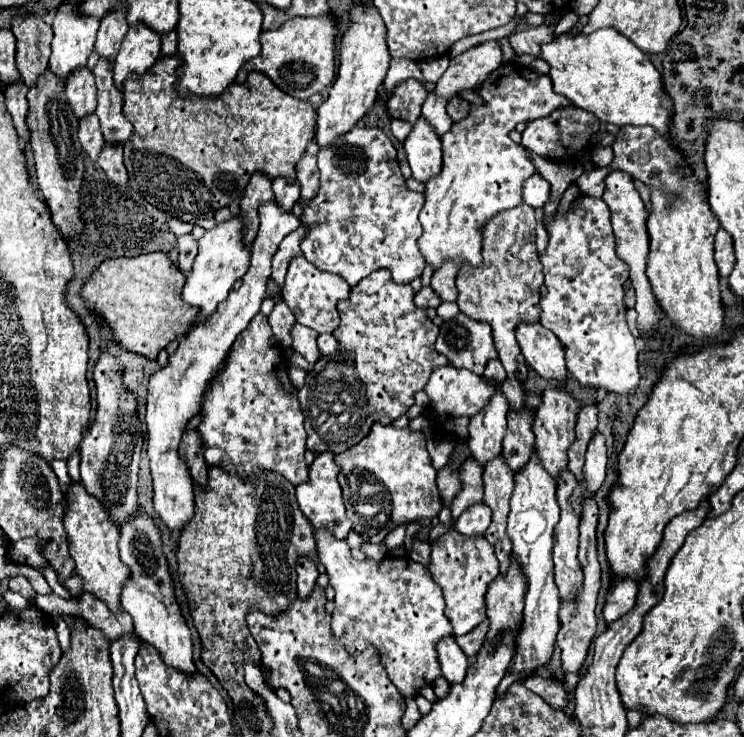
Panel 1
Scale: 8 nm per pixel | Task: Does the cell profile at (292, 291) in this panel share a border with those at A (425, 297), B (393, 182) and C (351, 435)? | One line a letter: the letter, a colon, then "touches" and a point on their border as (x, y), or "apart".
A: apart
B: touches (325, 270)
C: touches (337, 309)

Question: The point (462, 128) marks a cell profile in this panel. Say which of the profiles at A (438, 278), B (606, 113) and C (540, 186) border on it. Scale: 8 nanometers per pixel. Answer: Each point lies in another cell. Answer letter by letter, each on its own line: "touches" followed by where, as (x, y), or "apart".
A: touches (450, 260)
B: touches (558, 93)
C: touches (522, 183)

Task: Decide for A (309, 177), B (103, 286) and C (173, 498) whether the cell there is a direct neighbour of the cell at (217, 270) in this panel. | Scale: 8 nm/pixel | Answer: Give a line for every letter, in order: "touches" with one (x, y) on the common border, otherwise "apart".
A: apart
B: touches (187, 302)
C: touches (215, 309)

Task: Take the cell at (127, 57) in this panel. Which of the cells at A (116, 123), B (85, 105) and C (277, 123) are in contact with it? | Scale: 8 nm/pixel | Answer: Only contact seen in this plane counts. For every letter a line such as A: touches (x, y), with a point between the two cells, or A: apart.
A: touches (113, 76)
B: apart
C: touches (139, 73)

